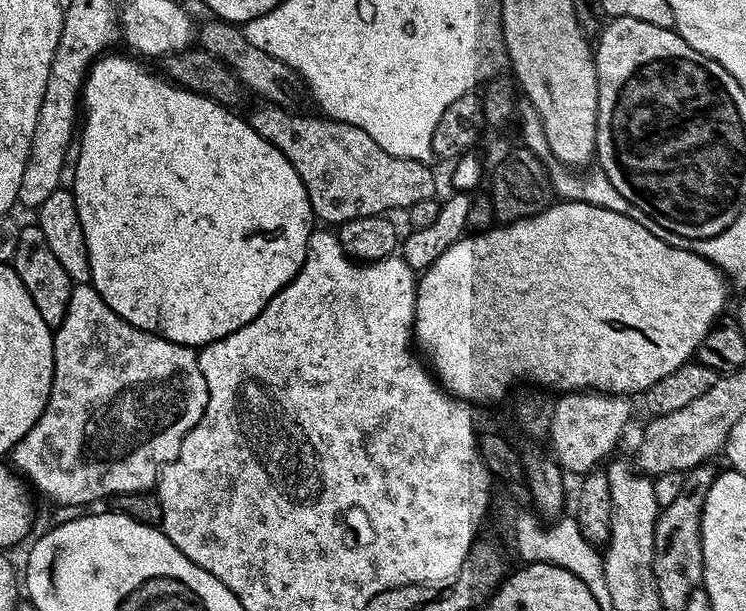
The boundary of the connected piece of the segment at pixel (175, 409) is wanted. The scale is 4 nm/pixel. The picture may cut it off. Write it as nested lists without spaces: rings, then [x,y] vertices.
[[[78,284],[73,287],[65,320],[62,322],[61,328],[54,332],[54,335],[56,337],[54,342],[56,377],[52,383],[52,393],[48,399],[46,410],[32,424],[30,434],[26,434],[26,438],[22,438],[22,442],[10,453],[10,460],[15,471],[37,493],[40,491],[46,499],[53,500],[53,505],[61,508],[88,504],[98,499],[108,500],[116,495],[130,495],[137,492],[151,493],[160,483],[161,466],[176,459],[176,453],[180,451],[182,442],[196,429],[198,422],[202,422],[202,418],[206,414],[206,406],[210,402],[210,390],[206,378],[202,374],[197,349],[187,348],[184,344],[175,344],[165,340],[163,336],[155,336],[130,326],[130,322],[118,318],[118,314],[114,314],[114,310],[110,310],[110,306],[106,306],[106,302],[98,294],[98,290],[91,284]]]

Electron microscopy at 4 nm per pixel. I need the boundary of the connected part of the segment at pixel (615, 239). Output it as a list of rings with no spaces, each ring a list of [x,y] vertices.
[[[583,202],[572,204],[553,203],[545,212],[530,220],[517,220],[515,224],[496,226],[491,231],[459,240],[434,266],[419,277],[416,289],[416,326],[414,336],[424,343],[423,355],[435,379],[447,395],[469,405],[496,404],[508,396],[515,384],[529,380],[530,385],[556,394],[603,394],[636,398],[648,393],[664,378],[689,363],[699,353],[704,341],[714,332],[720,315],[728,304],[729,281],[719,268],[693,252],[670,246],[662,237],[631,215],[614,214],[605,208]]]

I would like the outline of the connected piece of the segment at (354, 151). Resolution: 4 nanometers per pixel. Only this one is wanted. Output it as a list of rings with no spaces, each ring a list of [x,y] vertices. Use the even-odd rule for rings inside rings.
[[[265,103],[250,115],[253,130],[270,142],[298,170],[308,191],[312,215],[324,226],[341,226],[355,219],[387,217],[390,212],[435,201],[436,176],[429,165],[386,154],[366,130],[323,115],[296,116],[295,111]]]

